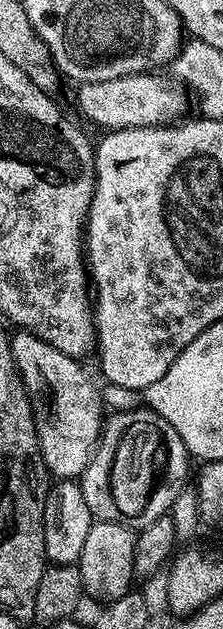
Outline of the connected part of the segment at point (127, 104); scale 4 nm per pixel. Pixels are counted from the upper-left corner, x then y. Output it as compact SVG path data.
M155 72L123 76L119 80L103 80L102 82L83 82L76 87L77 106L89 122L97 126L105 126L106 131L123 128L139 128L140 126L163 126L172 124L186 117L189 102L185 99L186 91L176 81L168 77L159 78Z

